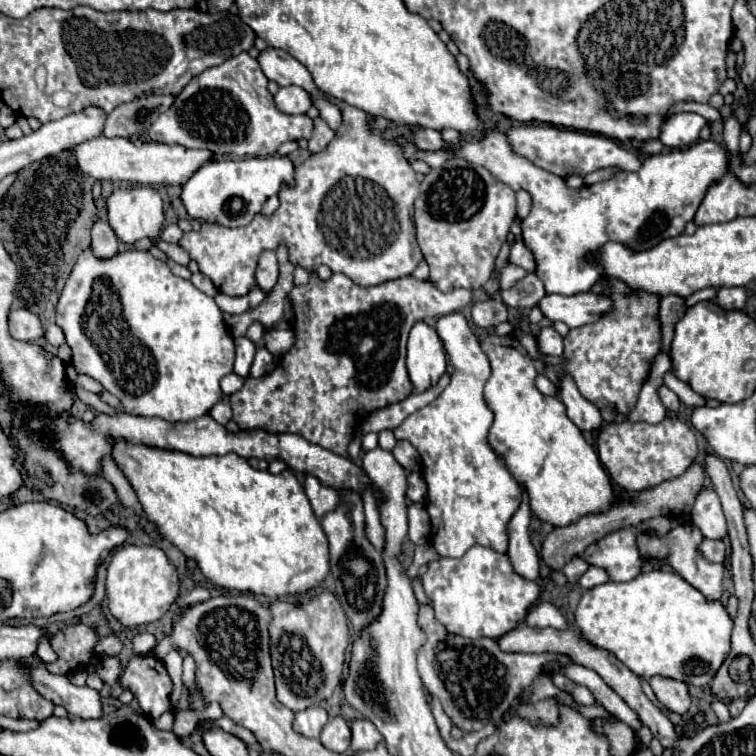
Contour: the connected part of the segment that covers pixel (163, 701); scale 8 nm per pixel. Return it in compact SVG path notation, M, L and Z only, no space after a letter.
M153 654L131 658L121 672L119 684L137 696L143 714L149 718L159 718L161 714L173 710L169 700L173 680L165 670L165 664Z

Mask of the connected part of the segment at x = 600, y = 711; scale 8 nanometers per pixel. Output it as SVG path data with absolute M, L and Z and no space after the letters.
M595 704L595 706L577 706L577 710L583 714L583 716L587 716L587 718L605 718L605 720L615 720L611 714L607 714L607 710L603 708L603 706L599 706L599 704Z

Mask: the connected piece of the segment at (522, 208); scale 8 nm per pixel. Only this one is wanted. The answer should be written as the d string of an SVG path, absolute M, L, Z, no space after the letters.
M525 190L517 192L517 216L525 218L531 210L531 196Z

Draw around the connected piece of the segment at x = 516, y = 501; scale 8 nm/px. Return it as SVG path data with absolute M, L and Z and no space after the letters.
M461 312L441 316L435 330L453 366L451 382L431 404L407 416L393 434L397 440L411 442L421 456L423 476L429 486L425 504L431 516L429 538L437 554L461 558L475 544L507 552L505 524L521 504L521 490L501 456L487 442L493 412L483 400L483 386L491 366Z

